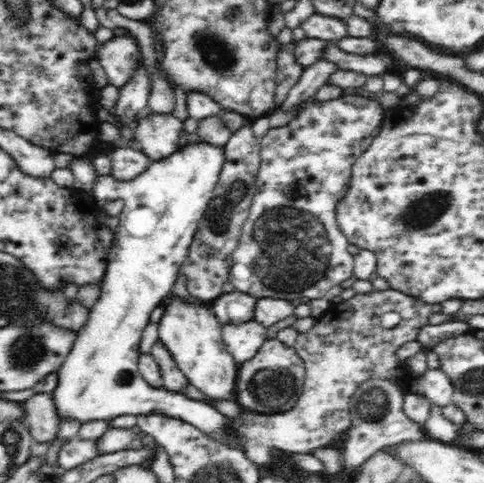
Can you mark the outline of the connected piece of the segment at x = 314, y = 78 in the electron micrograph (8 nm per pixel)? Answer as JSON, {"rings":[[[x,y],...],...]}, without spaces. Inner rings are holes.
{"rings":[[[325,58],[314,62],[311,66],[303,70],[301,78],[299,78],[295,87],[291,89],[291,92],[288,92],[283,102],[281,102],[281,106],[277,107],[274,112],[285,112],[289,108],[306,101],[317,90],[327,85],[329,78],[337,70],[339,70],[339,67],[335,63],[327,61]]]}

